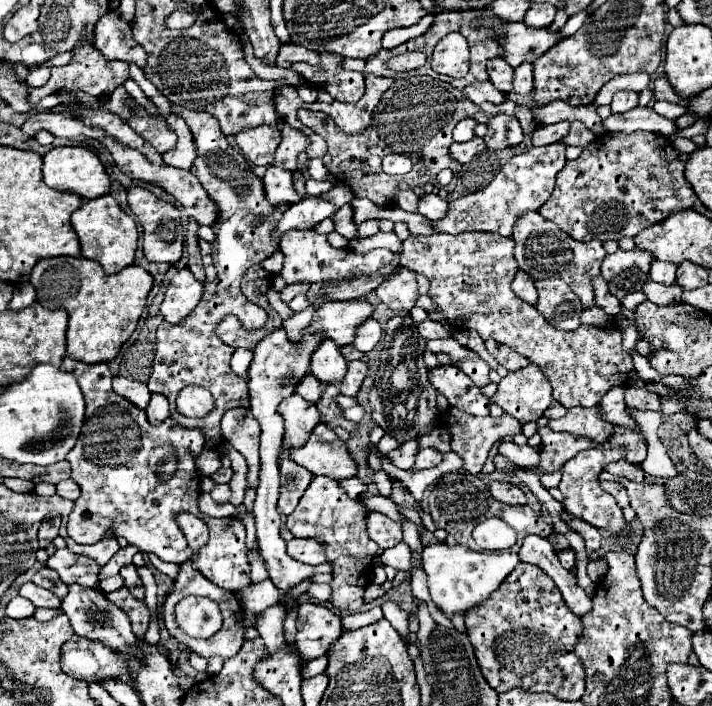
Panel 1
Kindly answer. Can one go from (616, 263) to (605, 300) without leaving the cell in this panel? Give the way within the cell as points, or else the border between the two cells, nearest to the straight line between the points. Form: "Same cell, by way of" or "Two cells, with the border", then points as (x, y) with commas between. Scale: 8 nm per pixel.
Two cells, with the border (601, 276), (607, 281), (610, 293), (612, 293), (612, 295), (614, 295), (616, 299), (621, 300)

